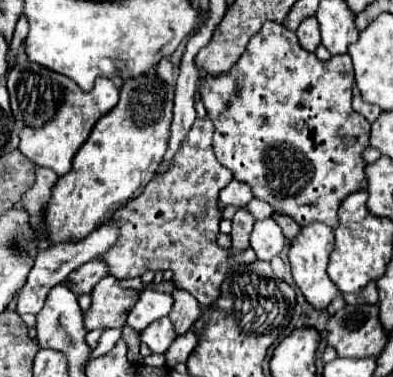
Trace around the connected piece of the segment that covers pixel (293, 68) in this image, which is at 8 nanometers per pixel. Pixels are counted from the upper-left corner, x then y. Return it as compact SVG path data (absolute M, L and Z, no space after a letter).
M266 21L262 25L262 29L250 39L246 51L240 55L240 59L234 63L234 67L230 71L226 71L222 75L204 75L200 79L200 97L202 97L202 103L206 107L208 117L212 119L212 123L216 127L216 133L214 133L216 159L224 167L228 167L238 181L248 183L252 187L254 197L268 201L276 211L282 211L282 213L290 215L298 225L308 225L312 221L320 221L320 223L326 223L328 227L334 229L338 225L338 215L336 213L338 213L338 207L340 207L342 199L348 197L354 191L366 189L366 175L364 175L366 163L362 159L362 151L370 145L370 123L352 109L352 105L350 105L352 103L352 87L354 87L354 69L352 69L352 61L350 61L348 55L336 55L336 57L332 57L330 61L324 63L324 61L316 59L314 53L306 53L300 47L294 31L286 29L280 23Z

